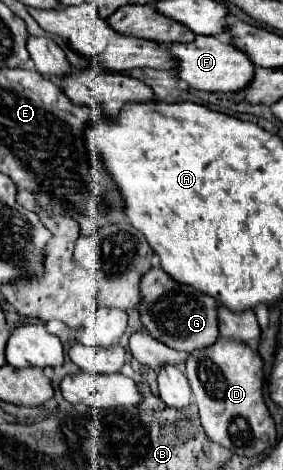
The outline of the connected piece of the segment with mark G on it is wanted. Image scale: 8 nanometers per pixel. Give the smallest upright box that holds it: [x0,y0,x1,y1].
[139,269,219,353]

